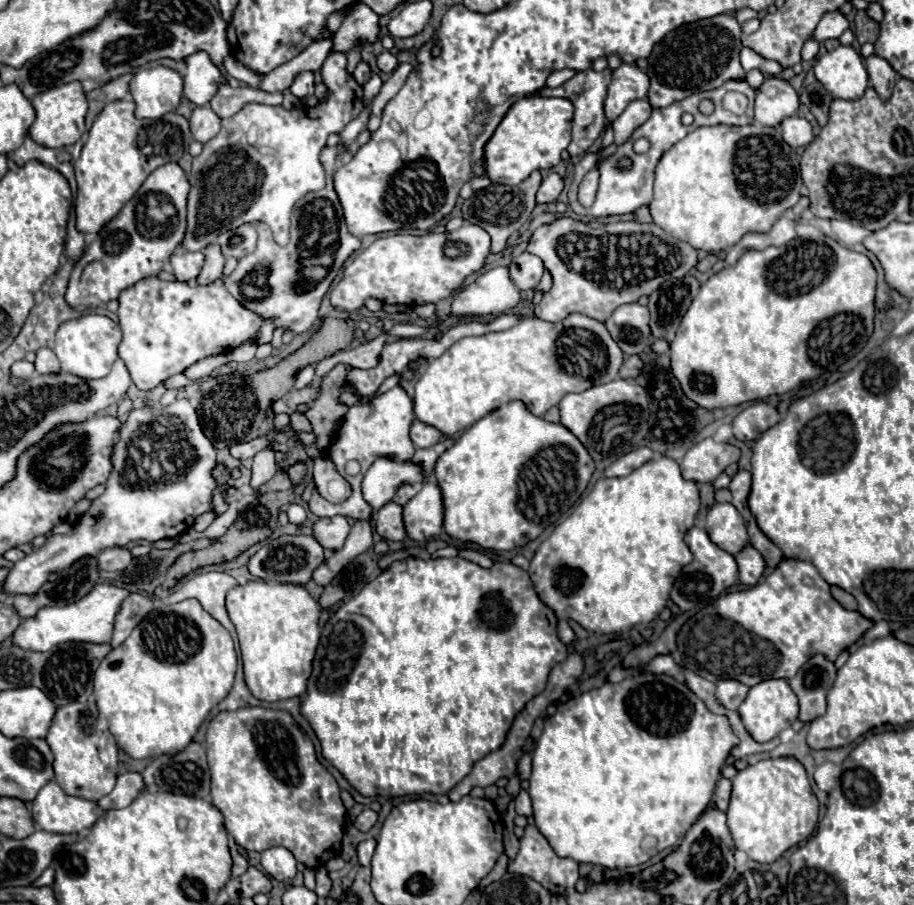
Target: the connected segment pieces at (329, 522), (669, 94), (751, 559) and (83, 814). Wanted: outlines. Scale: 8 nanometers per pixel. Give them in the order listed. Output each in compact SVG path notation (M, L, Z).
M333 516L333 518L319 518L313 526L313 538L327 550L339 550L349 534L351 526L345 516Z
M721 14L675 28L653 46L653 52L647 58L649 66L645 72L651 80L649 104L653 108L669 106L691 94L719 88L727 80L745 78L745 72L739 64L739 50L741 26L731 14Z
M749 544L735 556L735 560L739 564L739 580L741 580L741 584L755 586L759 582L759 578L763 576L763 570L765 570L765 562L763 562L761 554Z
M55 782L45 784L31 802L35 822L47 832L83 832L97 820L93 814L93 802L67 796Z

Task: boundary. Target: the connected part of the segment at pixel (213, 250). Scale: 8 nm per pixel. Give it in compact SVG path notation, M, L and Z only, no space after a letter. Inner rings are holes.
M209 244L203 250L203 254L205 254L205 264L201 268L201 274L197 276L197 282L199 284L209 284L209 282L221 278L225 256L223 256L223 252L221 252L221 248L217 244Z

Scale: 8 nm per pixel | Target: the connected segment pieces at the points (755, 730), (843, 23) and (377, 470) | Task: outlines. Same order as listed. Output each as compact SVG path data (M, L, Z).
M773 678L763 680L749 690L747 698L739 706L739 716L755 742L769 742L775 736L779 736L781 730L789 728L797 720L797 716L799 716L797 696L785 680L773 680Z
M839 10L837 12L827 12L821 18L821 22L817 24L817 28L815 28L811 38L819 40L819 42L823 42L827 38L839 38L847 28L849 28L849 22L847 22L847 18Z
M379 458L367 470L363 478L363 498L373 510L387 504L395 492L405 486L421 486L421 468L413 462L395 462L391 458Z

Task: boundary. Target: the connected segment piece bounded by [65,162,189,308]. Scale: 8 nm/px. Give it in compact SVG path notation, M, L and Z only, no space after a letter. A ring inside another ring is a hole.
M175 162L159 166L149 174L137 194L121 208L121 212L97 234L85 256L75 264L65 294L69 306L95 306L119 296L121 290L137 280L155 276L169 262L173 250L185 236L185 212L189 182L183 168ZM81 274L85 280L81 280Z

